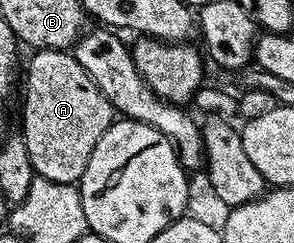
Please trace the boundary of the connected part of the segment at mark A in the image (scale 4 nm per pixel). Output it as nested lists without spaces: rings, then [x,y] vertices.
[[[42,48],[33,51],[31,55],[32,61],[28,64],[28,81],[24,84],[24,129],[22,129],[22,135],[26,142],[26,151],[30,153],[30,162],[34,166],[39,179],[49,180],[55,184],[76,184],[86,170],[86,162],[90,162],[90,154],[94,154],[94,146],[98,146],[98,138],[102,138],[102,134],[106,134],[106,130],[112,125],[114,109],[102,90],[91,80],[90,74],[75,60],[71,51],[58,48]]]

